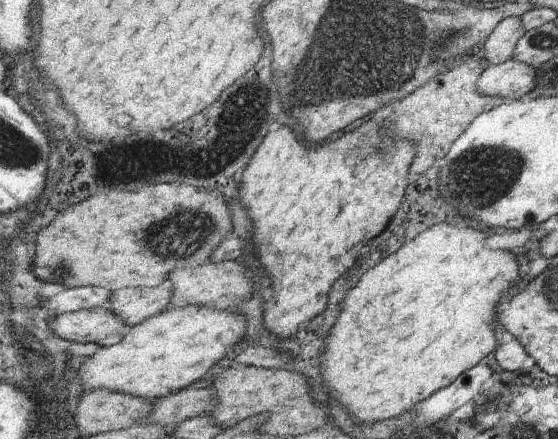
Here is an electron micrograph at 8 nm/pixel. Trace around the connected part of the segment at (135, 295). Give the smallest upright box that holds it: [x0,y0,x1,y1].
[105,284,173,328]

